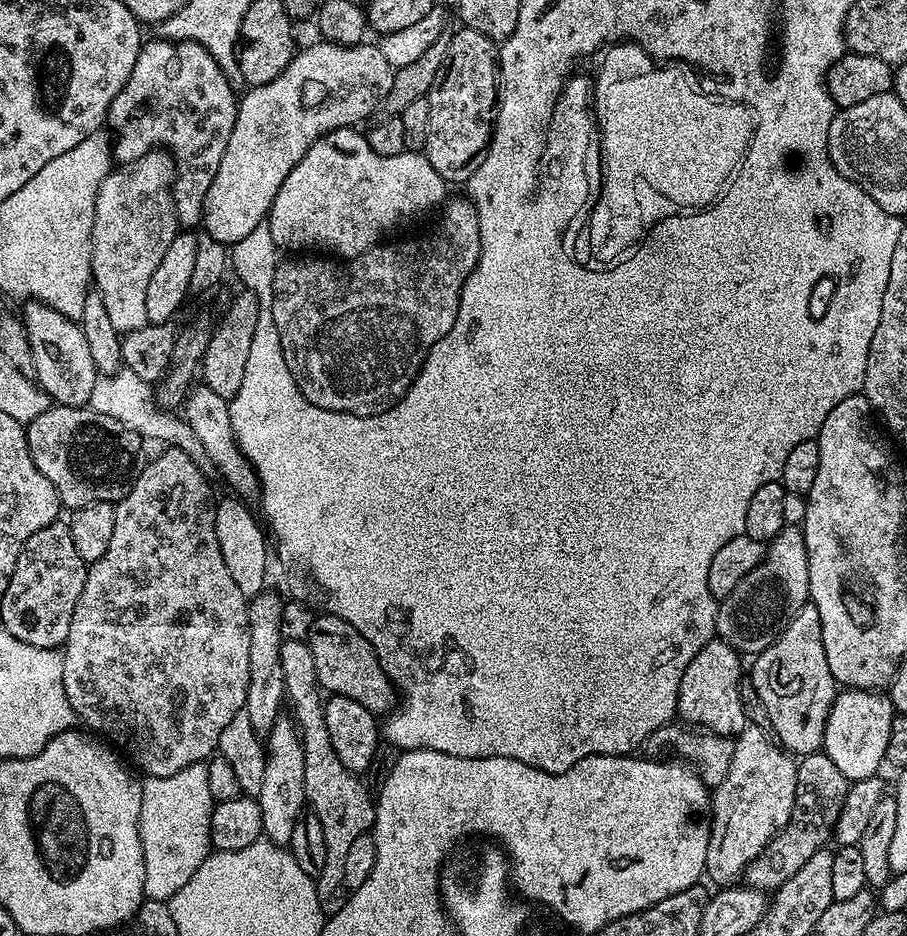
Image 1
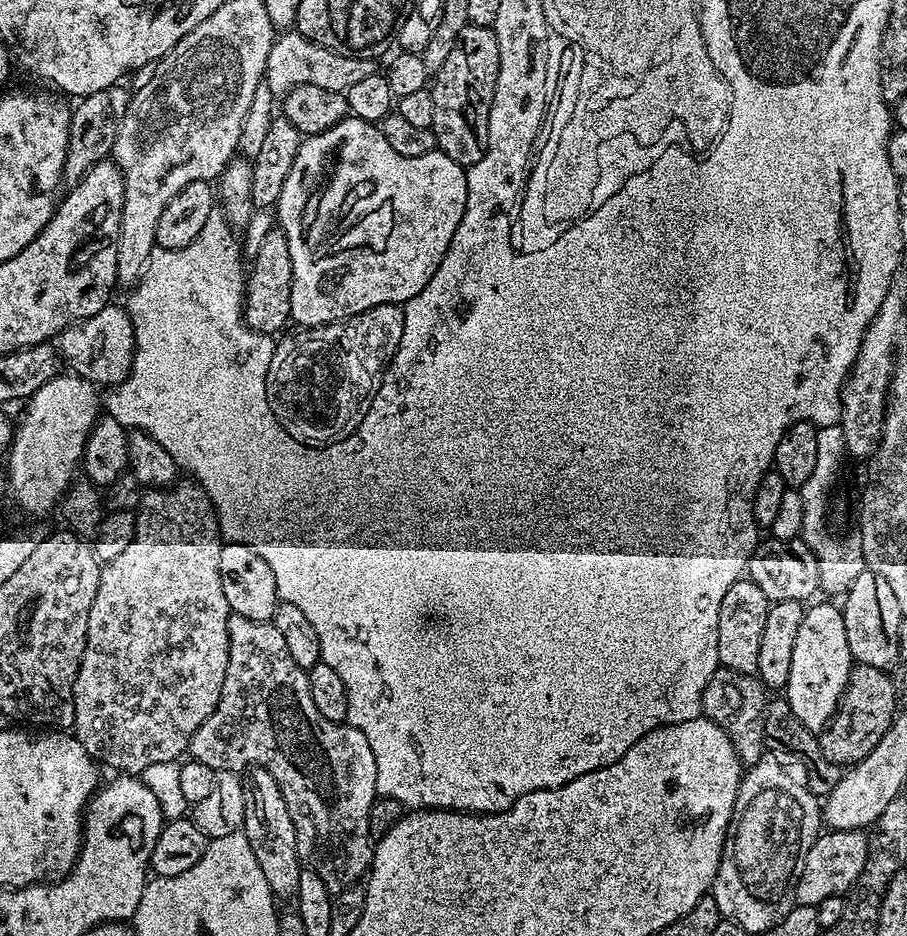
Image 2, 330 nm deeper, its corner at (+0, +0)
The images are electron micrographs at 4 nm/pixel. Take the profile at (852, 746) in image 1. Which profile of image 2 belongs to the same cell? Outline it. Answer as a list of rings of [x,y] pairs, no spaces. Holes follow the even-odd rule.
[[[813,603],[805,607],[802,626],[798,626],[798,634],[794,637],[794,654],[790,658],[790,678],[786,689],[786,699],[790,710],[794,710],[794,718],[814,734],[823,732],[832,720],[854,667],[850,642],[846,642],[844,613],[837,605],[836,608],[832,605],[835,603],[824,603],[828,604]]]

